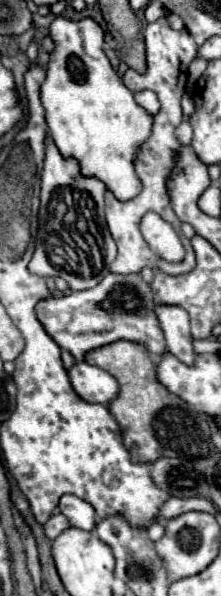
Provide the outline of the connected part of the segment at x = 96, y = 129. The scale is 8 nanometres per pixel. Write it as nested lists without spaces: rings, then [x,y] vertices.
[[[58,16],[50,24],[50,36],[56,48],[50,54],[46,80],[40,86],[40,100],[46,108],[46,124],[50,138],[54,140],[56,148],[64,158],[78,160],[82,174],[86,174],[88,178],[102,180],[120,202],[138,196],[142,190],[142,182],[134,170],[134,158],[140,146],[150,138],[154,116],[148,114],[140,104],[136,104],[134,94],[124,86],[122,78],[110,66],[110,60],[106,58],[102,48],[104,32],[94,20],[84,18],[80,22],[72,22]]]

